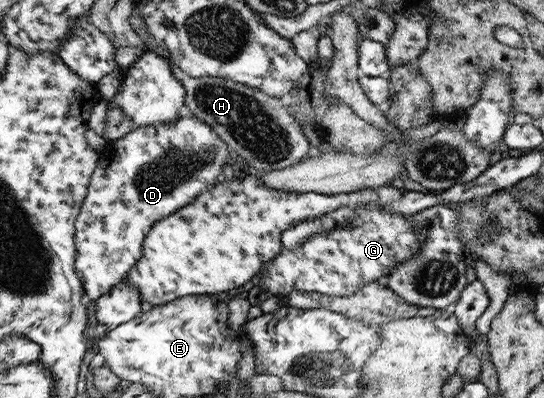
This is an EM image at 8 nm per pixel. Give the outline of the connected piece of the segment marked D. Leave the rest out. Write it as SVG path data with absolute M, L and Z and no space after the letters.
M186 113L173 126L143 126L134 129L117 142L111 141L99 158L99 165L92 174L87 200L76 218L75 266L84 283L85 294L96 301L107 294L115 285L128 278L144 256L144 238L152 226L162 218L183 209L201 192L217 183L220 175L235 162L228 145L211 126Z

